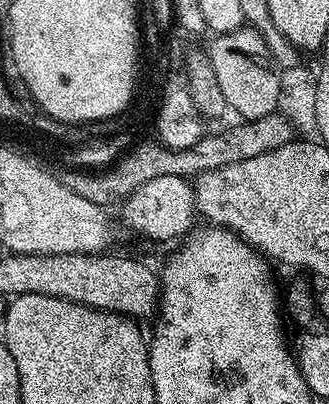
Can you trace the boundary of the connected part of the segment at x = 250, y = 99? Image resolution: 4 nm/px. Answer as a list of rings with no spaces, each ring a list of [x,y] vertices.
[[[244,26],[232,32],[216,35],[212,40],[215,41],[212,42],[211,48],[209,47],[209,57],[218,85],[221,86],[222,93],[225,94],[228,109],[232,113],[235,111],[239,115],[237,117],[244,121],[265,118],[267,115],[274,113],[278,106],[278,94],[281,89],[281,82],[279,81],[281,69],[275,63],[273,54],[262,34],[256,28]]]

